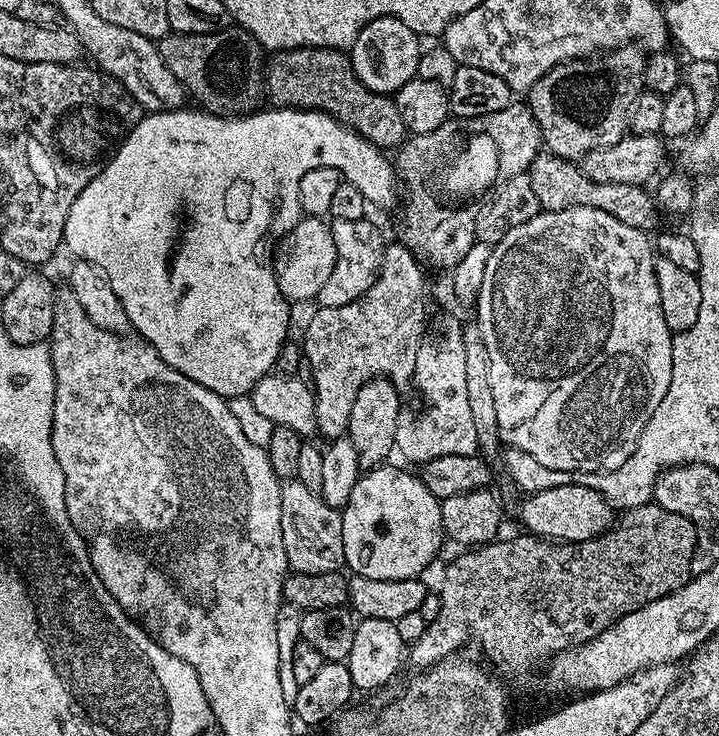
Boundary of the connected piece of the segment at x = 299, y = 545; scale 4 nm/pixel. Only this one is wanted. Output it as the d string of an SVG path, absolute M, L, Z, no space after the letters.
M285 480L280 485L282 498L282 546L292 572L330 574L345 567L342 546L341 509L326 506L319 494L306 490L300 480Z

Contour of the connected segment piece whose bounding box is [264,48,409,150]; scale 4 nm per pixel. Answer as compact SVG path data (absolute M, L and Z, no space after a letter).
M290 48L275 53L267 61L264 86L269 105L326 114L345 128L353 128L375 148L399 149L409 135L402 114L398 114L395 99L366 87L352 69L349 53L339 48Z

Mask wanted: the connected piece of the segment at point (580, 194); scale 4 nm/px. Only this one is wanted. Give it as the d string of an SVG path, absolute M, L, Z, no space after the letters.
M541 154L527 171L530 186L534 186L534 195L538 197L541 209L546 212L570 210L574 206L588 206L594 210L604 210L606 214L614 214L618 222L626 222L626 226L634 226L651 233L652 228L661 227L661 209L651 191L638 184L622 184L616 182L594 182L594 178L586 178L579 163L563 160L561 156Z

